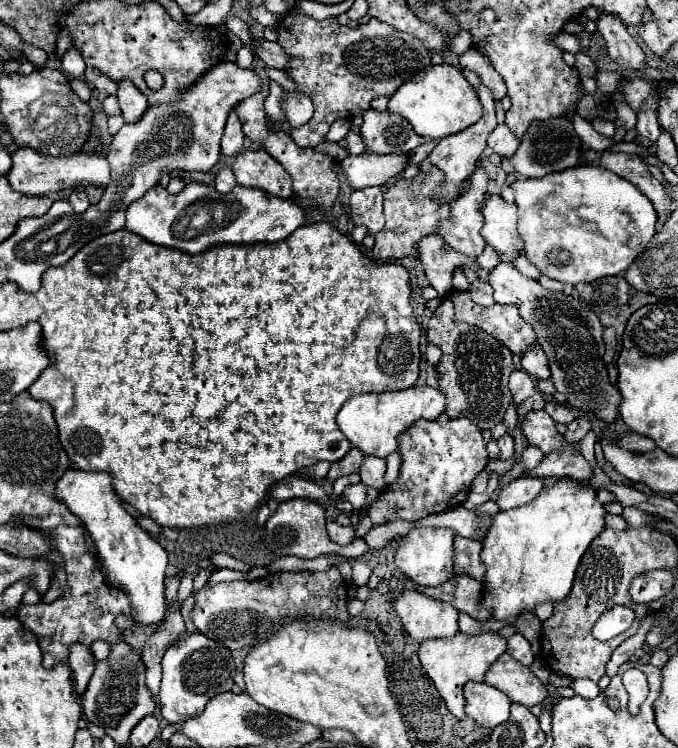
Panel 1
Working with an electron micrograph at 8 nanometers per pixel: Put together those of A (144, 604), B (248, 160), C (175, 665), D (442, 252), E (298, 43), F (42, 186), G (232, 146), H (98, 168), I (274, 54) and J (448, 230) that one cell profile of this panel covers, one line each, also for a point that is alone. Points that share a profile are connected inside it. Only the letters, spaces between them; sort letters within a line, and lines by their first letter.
A
B
C
D
E
F H
G
I
J

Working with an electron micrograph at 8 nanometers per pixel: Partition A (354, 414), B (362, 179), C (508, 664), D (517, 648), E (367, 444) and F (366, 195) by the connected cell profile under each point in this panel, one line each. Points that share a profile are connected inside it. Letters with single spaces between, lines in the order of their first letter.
A E
B
C
D
F

